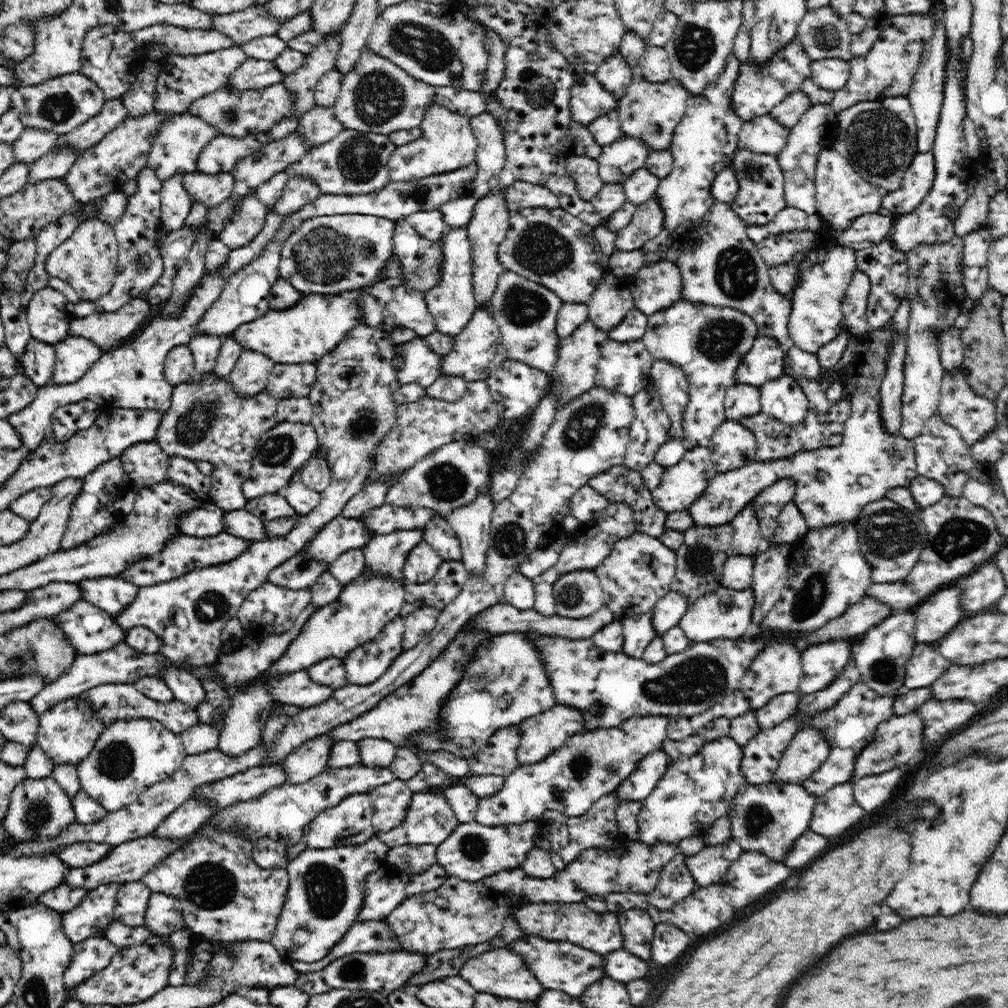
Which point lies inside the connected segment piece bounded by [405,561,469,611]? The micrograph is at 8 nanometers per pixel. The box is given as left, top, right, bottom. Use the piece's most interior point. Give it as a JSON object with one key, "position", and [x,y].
{"position":[445,585]}

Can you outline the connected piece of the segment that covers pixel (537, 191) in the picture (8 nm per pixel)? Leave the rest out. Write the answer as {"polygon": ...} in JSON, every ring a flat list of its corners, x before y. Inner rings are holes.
{"polygon":[[514,181,506,187,505,198,510,212,528,207,557,209,561,205,550,189,524,181]]}

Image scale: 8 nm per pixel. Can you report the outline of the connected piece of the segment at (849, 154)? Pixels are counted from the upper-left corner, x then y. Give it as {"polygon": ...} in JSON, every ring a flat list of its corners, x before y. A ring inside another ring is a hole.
{"polygon":[[906,96,886,97,882,100,862,101,837,112,836,143,834,148,848,159,852,168,876,188,884,187,887,191,896,191,902,185,902,176,918,154,916,148,916,123,910,101]]}

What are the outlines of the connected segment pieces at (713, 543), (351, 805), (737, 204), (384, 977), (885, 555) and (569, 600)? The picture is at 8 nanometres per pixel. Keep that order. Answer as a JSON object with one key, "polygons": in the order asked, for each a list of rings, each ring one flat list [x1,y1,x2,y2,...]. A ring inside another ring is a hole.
{"polygons":[[[730,524,712,527,694,526,684,531,682,546,674,551,676,572,670,591,680,594,680,597,684,597,690,606,704,594,718,590,722,586,723,564,730,555,734,554,731,545,733,534,734,529]],[[369,793,351,794,340,800,332,808,324,808,309,824,309,831,306,834,307,846,313,849,338,848,362,844,368,838,375,836,373,825,374,807,370,800]],[[738,146,730,156,734,177,738,181,737,196,730,202,730,208,747,224,764,225,774,219,787,205,784,197,784,177,777,161,777,155,752,152,750,148]],[[402,950,396,952,352,952,342,958,332,960,328,966,316,970,316,972,300,972,292,987,308,996,322,994,332,989,365,990,387,995,393,990,400,989,400,986,414,972,420,972,420,968,424,966,424,960,426,960,424,955]],[[884,498,868,503,855,524,859,533,859,551,870,565,873,583,895,583,902,580,914,568,927,540,920,510,905,509]],[[595,571,564,572,551,589,555,614,564,618,581,619,605,606,605,592]]]}

